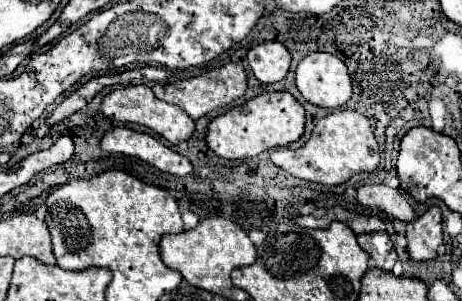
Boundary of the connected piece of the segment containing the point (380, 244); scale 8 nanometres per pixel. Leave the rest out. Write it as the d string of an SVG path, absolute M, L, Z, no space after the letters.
M377 231L371 235L359 235L357 241L359 241L359 247L371 255L371 259L375 261L375 265L379 269L385 269L385 271L393 269L393 265L397 261L397 253L385 231Z

